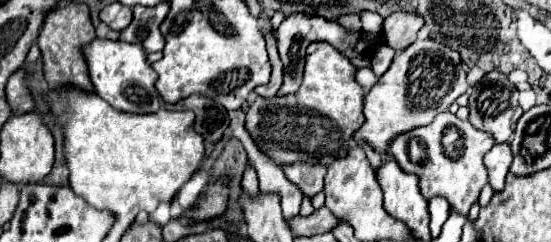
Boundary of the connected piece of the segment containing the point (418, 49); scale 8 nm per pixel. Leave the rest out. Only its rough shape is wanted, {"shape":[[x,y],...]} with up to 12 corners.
{"shape":[[454,48],[396,52],[354,138],[386,152],[466,92]]}

